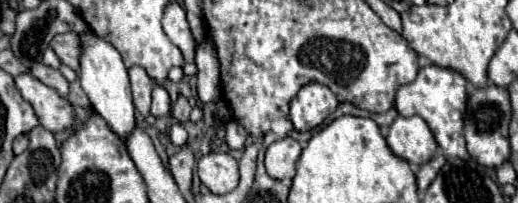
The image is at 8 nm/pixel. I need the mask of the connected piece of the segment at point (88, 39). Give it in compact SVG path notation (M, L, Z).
M88 31L86 35L80 35L80 39L82 39L82 45L84 45L84 53L80 57L82 89L88 95L88 99L92 103L92 109L106 121L106 125L122 141L126 141L130 137L130 133L134 131L134 127L136 127L136 119L134 119L136 107L132 103L128 71L122 63L122 57L118 55L118 51L114 51L114 45L100 39L94 31Z

